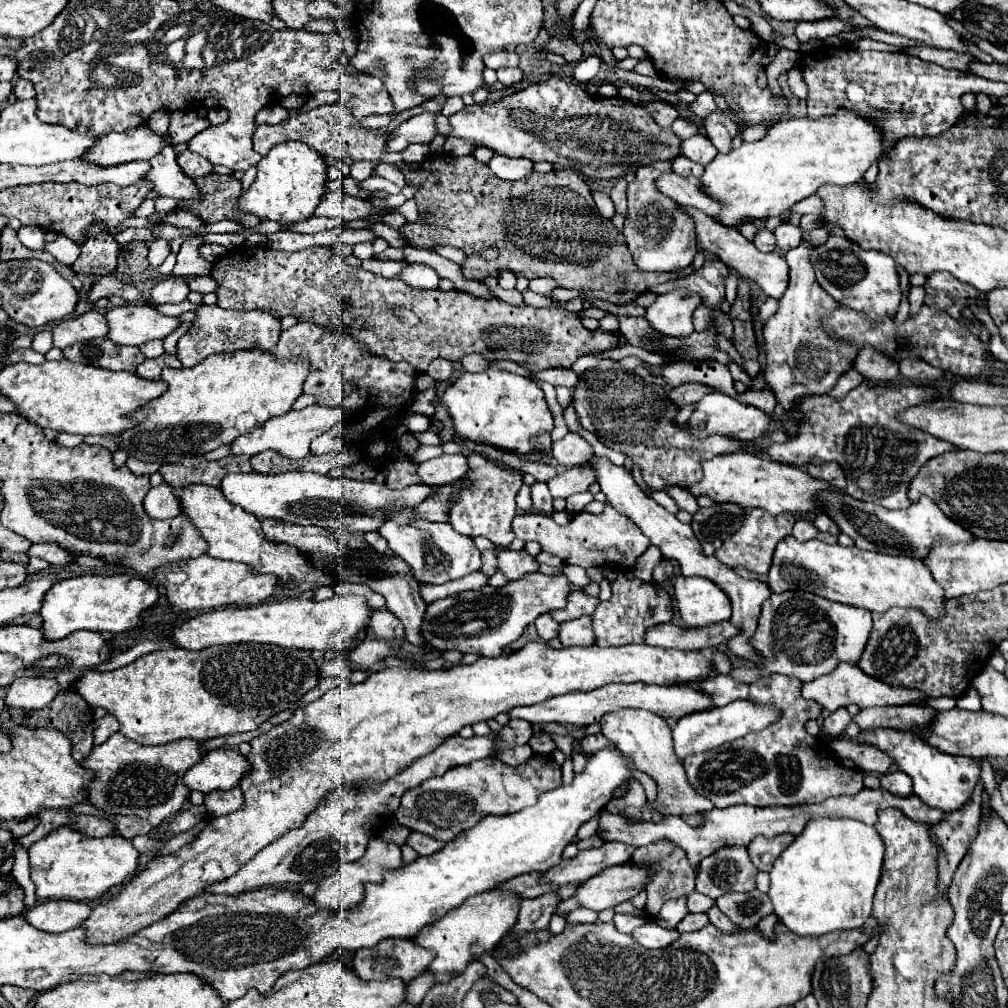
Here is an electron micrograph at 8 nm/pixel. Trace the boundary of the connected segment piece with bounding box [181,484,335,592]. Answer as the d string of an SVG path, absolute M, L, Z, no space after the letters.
M195 484L195 488L185 488L185 492L181 494L181 506L183 514L197 524L203 538L207 540L209 556L245 562L261 574L275 574L279 578L279 586L287 586L299 592L313 592L319 586L335 584L335 578L329 572L323 572L323 568L315 568L307 556L295 550L295 546L267 540L259 520L253 514L239 508L237 504L227 502L219 488L207 488L201 484Z

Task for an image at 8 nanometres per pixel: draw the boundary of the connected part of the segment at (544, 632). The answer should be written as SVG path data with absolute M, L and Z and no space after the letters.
M543 614L535 620L535 626L537 626L537 634L549 642L551 638L557 638L557 632L559 632L559 622L555 622L549 614Z

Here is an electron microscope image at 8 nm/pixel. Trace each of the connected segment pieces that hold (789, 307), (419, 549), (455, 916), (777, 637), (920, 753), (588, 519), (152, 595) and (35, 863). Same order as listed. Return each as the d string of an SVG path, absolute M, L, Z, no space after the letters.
M805 240L795 250L789 250L785 254L787 264L791 268L789 272L789 288L779 300L777 312L765 322L763 336L765 336L765 380L767 386L775 392L777 402L785 406L783 414L783 428L789 436L795 434L797 420L791 420L789 412L791 408L809 394L827 394L831 390L839 376L845 374L857 356L857 348L853 344L847 344L847 340L837 340L829 332L821 328L821 320L827 318L833 310L837 310L841 304L833 300L815 280L815 272L811 266L811 250L813 246Z
M405 510L399 516L387 520L379 534L389 542L389 548L401 556L417 582L423 584L445 584L449 580L463 578L481 568L481 552L469 536L455 532L449 524L433 524L427 520L411 520L413 510Z
M489 890L469 896L459 908L449 910L439 922L423 928L415 942L423 948L437 952L435 960L429 966L435 978L439 982L449 982L451 972L463 972L473 956L489 954L497 946L497 942L501 942L501 938L515 926L515 920L519 916L519 904L521 896L511 890Z
M781 592L765 600L759 616L759 626L749 644L763 658L761 674L787 674L801 682L811 682L817 676L829 674L839 662L857 664L871 632L871 614L861 608L851 608L811 592Z
M873 730L869 736L863 736L863 744L869 744L881 752L885 752L901 772L909 774L913 780L913 792L929 806L941 808L943 812L953 812L961 808L969 798L971 792L981 776L979 762L967 756L951 756L945 754L931 744L927 744L921 736L901 730Z
M605 506L601 514L589 514L589 512L579 512L575 514L565 526L559 526L553 522L551 516L543 516L539 512L523 512L513 518L513 532L517 538L529 542L535 540L541 544L541 548L557 558L563 560L563 564L577 564L581 568L619 568L619 570L629 570L637 558L651 546L647 536L627 520L627 516L615 512L615 508Z
M111 572L111 574L81 574L65 578L53 584L41 602L41 618L43 618L43 634L47 640L61 640L75 630L91 630L91 632L111 632L119 634L131 630L139 614L153 606L159 598L157 586L147 580L129 574L129 572Z
M69 826L55 828L29 848L31 880L35 882L35 894L41 900L99 900L105 892L135 872L137 858L139 852L125 838L91 838Z

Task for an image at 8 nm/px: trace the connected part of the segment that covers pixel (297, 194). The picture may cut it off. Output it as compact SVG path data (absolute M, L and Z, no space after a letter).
M299 142L277 144L275 148L271 148L271 154L259 160L257 168L259 172L255 182L239 198L239 208L243 212L281 224L297 224L313 216L325 194L327 182L327 164L317 150Z

